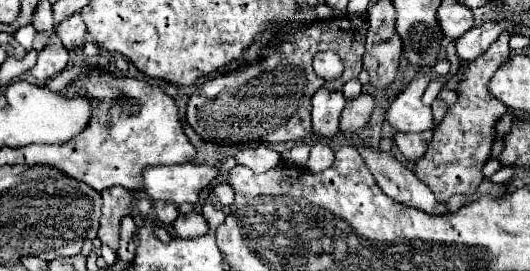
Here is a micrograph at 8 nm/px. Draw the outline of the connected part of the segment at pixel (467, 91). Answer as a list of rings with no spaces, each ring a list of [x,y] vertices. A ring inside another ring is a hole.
[[[499,35],[497,43],[485,51],[485,55],[475,61],[461,61],[461,75],[457,83],[457,101],[447,109],[441,125],[435,127],[433,139],[427,147],[427,153],[415,163],[415,175],[433,191],[437,201],[445,203],[451,195],[473,197],[479,183],[483,181],[483,167],[491,157],[495,143],[495,125],[507,113],[507,107],[491,97],[487,85],[493,73],[511,57],[509,35]]]

